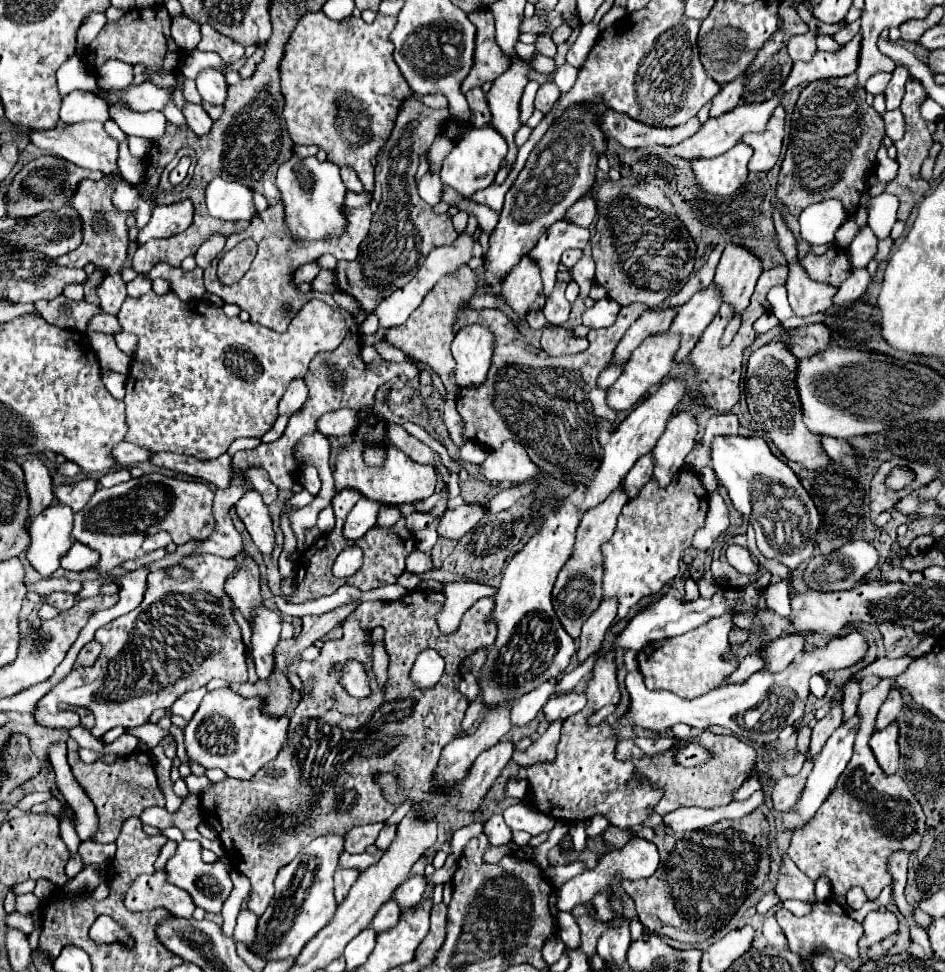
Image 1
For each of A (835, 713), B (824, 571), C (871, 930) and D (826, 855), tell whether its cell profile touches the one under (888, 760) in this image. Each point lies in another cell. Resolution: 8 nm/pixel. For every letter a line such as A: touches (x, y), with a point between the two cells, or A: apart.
A: apart
B: apart
C: apart
D: touches (877, 759)

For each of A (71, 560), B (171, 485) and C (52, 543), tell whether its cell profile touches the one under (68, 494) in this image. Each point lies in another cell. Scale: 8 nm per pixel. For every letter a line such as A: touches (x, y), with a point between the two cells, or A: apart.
A: apart
B: touches (87, 502)
C: touches (67, 505)

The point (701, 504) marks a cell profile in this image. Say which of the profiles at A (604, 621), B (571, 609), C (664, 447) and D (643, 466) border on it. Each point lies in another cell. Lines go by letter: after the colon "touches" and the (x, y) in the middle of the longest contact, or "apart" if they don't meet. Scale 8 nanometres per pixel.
A: touches (616, 605)
B: touches (606, 543)
C: touches (669, 482)
D: touches (641, 487)

